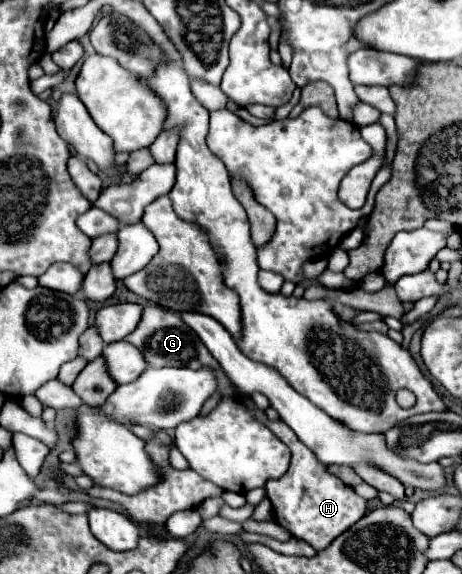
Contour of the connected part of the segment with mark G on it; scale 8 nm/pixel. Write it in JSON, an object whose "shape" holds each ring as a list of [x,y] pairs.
{"shape":[[[147,304],[145,310],[143,310],[139,326],[125,340],[129,344],[133,344],[143,354],[145,362],[151,368],[163,368],[163,366],[185,366],[185,368],[191,368],[191,370],[211,368],[211,370],[217,372],[217,376],[221,374],[217,370],[219,364],[215,362],[215,358],[211,358],[209,350],[203,346],[199,336],[181,320],[181,316],[177,316],[171,310],[163,310],[161,306]]]}

